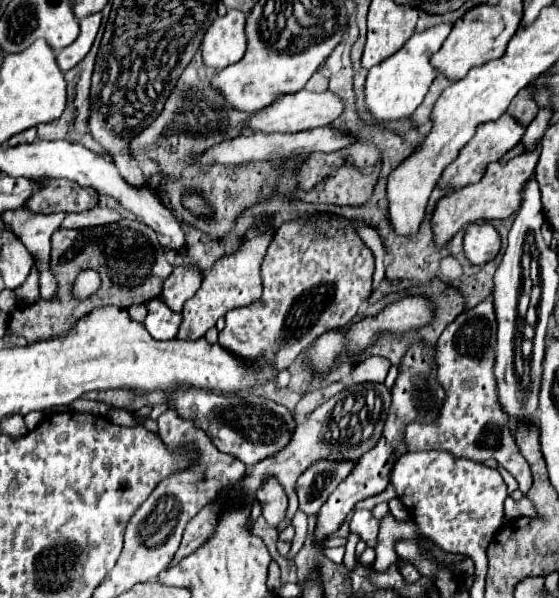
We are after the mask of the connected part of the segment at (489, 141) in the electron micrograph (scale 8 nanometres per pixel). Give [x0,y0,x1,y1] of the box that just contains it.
[439,114,525,190]

